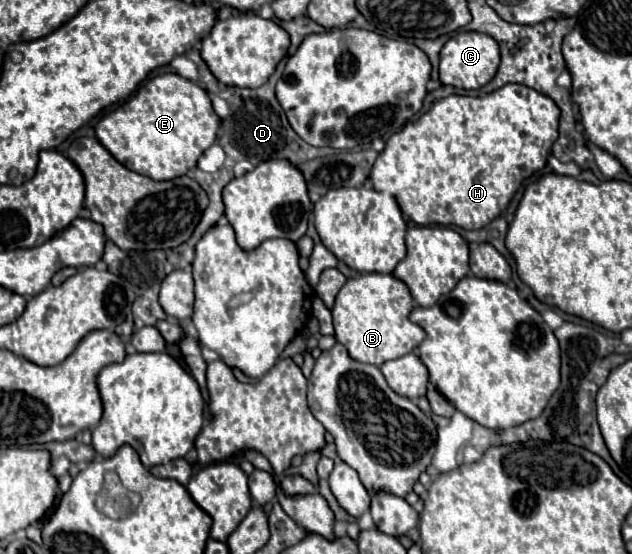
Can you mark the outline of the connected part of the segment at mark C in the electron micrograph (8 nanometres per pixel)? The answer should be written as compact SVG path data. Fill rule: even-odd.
M476 31L456 33L450 41L446 41L446 45L440 51L440 81L458 89L480 89L492 79L492 75L496 75L498 65L500 47L494 37Z

